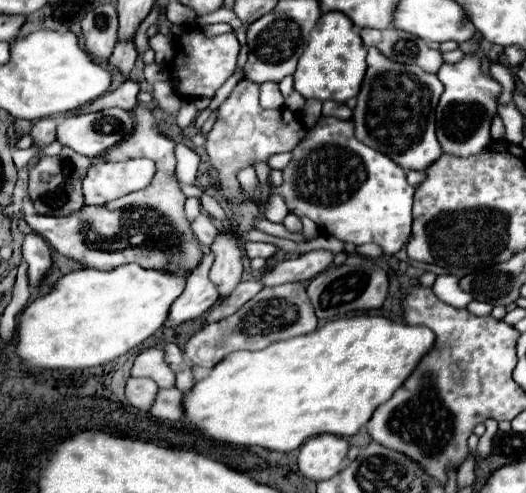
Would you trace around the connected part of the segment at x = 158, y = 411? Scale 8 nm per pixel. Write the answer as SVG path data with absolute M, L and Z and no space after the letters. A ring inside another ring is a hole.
M173 387L173 389L161 389L157 393L157 399L151 407L151 415L159 419L171 419L171 421L181 421L185 419L185 409L183 409L183 393Z

